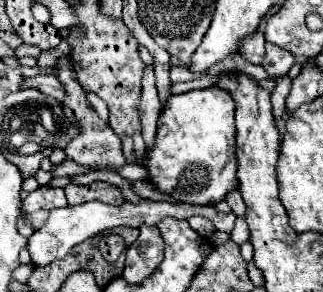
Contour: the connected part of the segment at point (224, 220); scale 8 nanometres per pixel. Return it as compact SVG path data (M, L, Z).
M86 201L82 205L74 205L74 207L62 207L62 209L52 209L50 211L50 219L44 223L44 227L40 227L38 231L34 231L28 239L28 251L30 257L34 261L34 265L50 265L54 261L60 261L66 257L66 253L78 245L80 241L94 237L98 233L108 233L116 227L140 227L140 225L158 225L158 221L166 219L166 217L174 217L174 219L190 219L194 215L202 215L206 219L210 219L216 227L216 231L224 231L230 233L236 221L234 213L218 213L212 205L186 205L186 203L168 203L168 201L138 201L138 203L130 203L124 201L122 205L106 205L100 201Z

